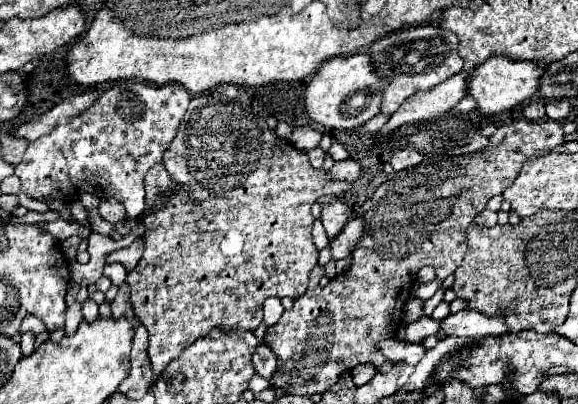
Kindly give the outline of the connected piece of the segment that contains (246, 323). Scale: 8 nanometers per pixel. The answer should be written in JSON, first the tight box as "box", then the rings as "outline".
{"box":[127,86,353,376],"outline":[[[231,86],[231,96],[221,94],[219,90],[207,90],[197,94],[191,104],[189,110],[185,112],[179,132],[177,136],[169,142],[167,152],[163,154],[163,166],[169,172],[169,176],[173,178],[173,196],[163,202],[163,204],[155,204],[149,208],[147,216],[143,218],[145,222],[145,250],[143,256],[139,260],[139,264],[135,266],[133,272],[129,272],[127,282],[131,286],[131,306],[135,316],[139,318],[139,322],[147,328],[149,332],[149,358],[153,364],[153,372],[155,376],[159,376],[159,372],[163,372],[163,368],[175,360],[187,346],[191,346],[197,338],[203,338],[209,334],[211,328],[221,328],[221,330],[255,330],[261,322],[263,322],[263,302],[269,296],[275,298],[299,298],[309,282],[309,272],[311,268],[317,264],[317,256],[319,250],[315,248],[313,240],[311,240],[311,228],[313,228],[313,214],[311,214],[311,206],[325,194],[331,196],[345,196],[353,184],[343,182],[343,180],[335,180],[327,176],[325,168],[313,168],[309,164],[309,158],[305,152],[297,150],[291,146],[291,142],[285,142],[281,138],[277,138],[277,134],[267,126],[265,122],[265,108],[257,96],[257,88],[249,88],[249,86]]]}

